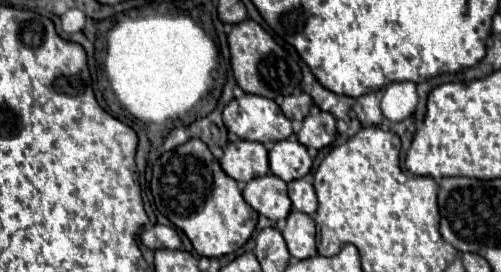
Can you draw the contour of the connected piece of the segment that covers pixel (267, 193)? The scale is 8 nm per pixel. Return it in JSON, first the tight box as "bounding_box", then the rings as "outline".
{"bounding_box":[244,174,292,220],"outline":[[[274,174],[258,176],[244,186],[244,200],[270,220],[284,220],[292,210],[286,182]]]}

